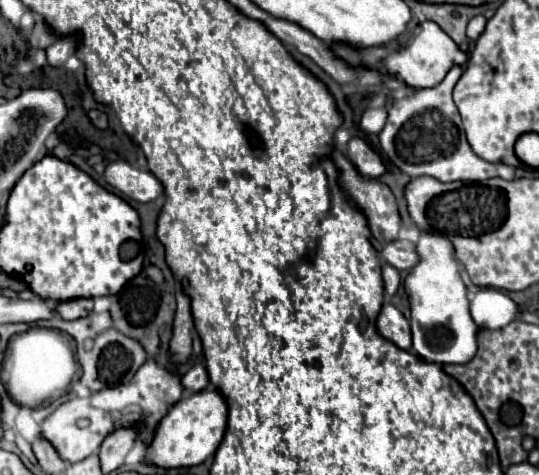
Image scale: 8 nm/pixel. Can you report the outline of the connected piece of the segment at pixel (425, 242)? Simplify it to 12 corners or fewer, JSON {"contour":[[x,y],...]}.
{"contour":[[421,233],[405,279],[413,351],[469,363],[477,325],[453,245]]}

